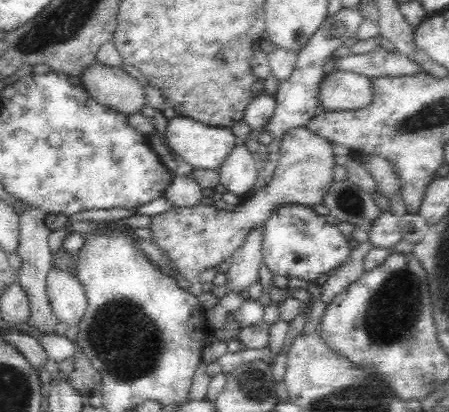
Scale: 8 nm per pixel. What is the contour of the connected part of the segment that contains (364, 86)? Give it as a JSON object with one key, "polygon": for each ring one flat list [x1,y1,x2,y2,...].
{"polygon":[[346,70,328,73,319,82,321,110,356,110,371,103,371,78]]}

